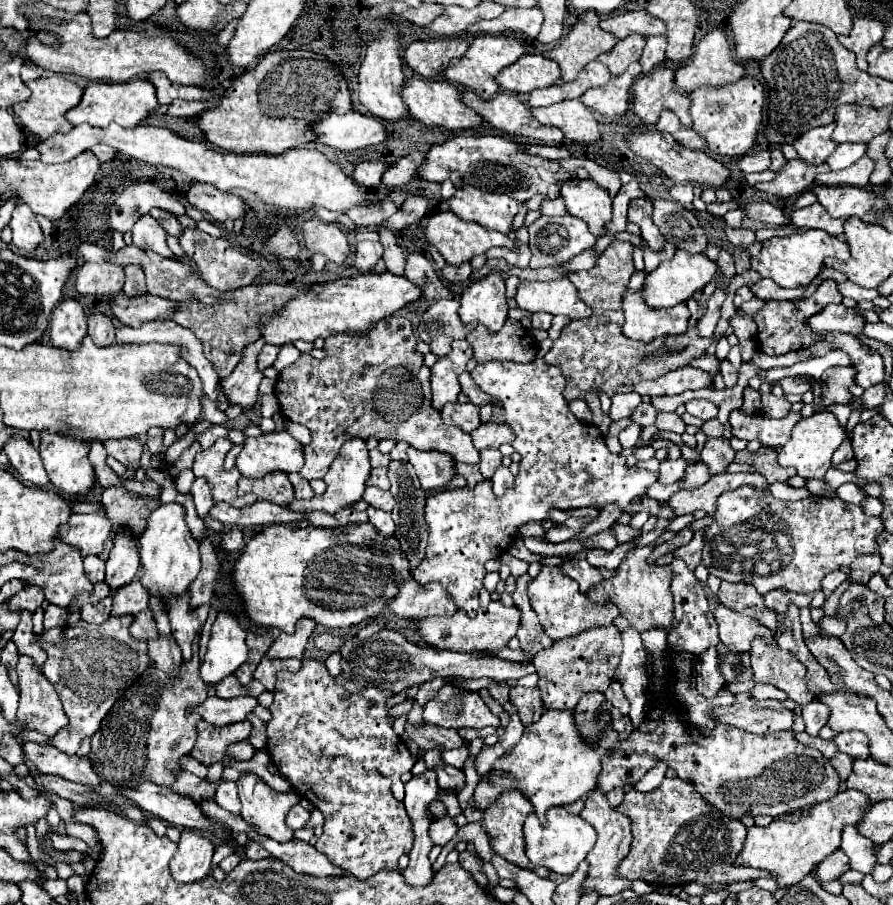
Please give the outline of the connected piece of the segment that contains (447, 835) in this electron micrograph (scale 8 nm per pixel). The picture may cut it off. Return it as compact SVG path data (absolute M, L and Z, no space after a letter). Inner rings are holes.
M448 815L430 823L430 839L434 845L440 845L440 847L444 847L456 835L456 831L458 827Z

